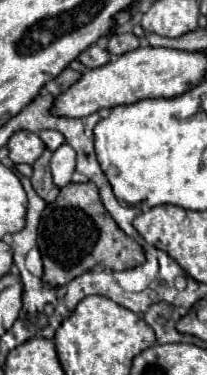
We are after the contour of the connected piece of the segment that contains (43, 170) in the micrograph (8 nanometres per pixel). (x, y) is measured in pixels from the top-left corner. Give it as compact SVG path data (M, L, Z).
M44 150L42 156L32 164L34 168L34 174L32 174L32 186L34 190L38 192L40 198L46 198L46 194L54 188L54 182L52 182L52 174L50 174L50 168L48 168L48 162L52 158L52 152L50 150Z

